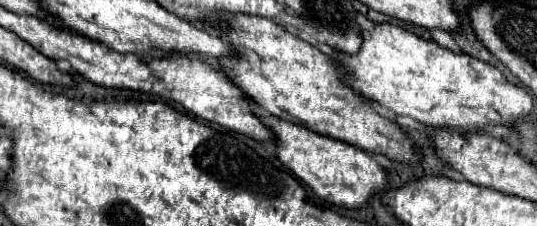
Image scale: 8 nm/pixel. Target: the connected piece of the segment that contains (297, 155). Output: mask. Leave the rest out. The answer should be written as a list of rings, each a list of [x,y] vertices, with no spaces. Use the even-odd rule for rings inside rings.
[[[257,115],[257,117],[275,135],[273,143],[277,149],[277,159],[287,169],[291,169],[317,197],[323,197],[325,201],[335,205],[359,209],[367,205],[369,195],[381,193],[387,187],[385,169],[375,159],[371,159],[363,149],[347,145],[345,141],[331,139],[327,135],[319,135],[315,131],[277,119],[273,115]]]

